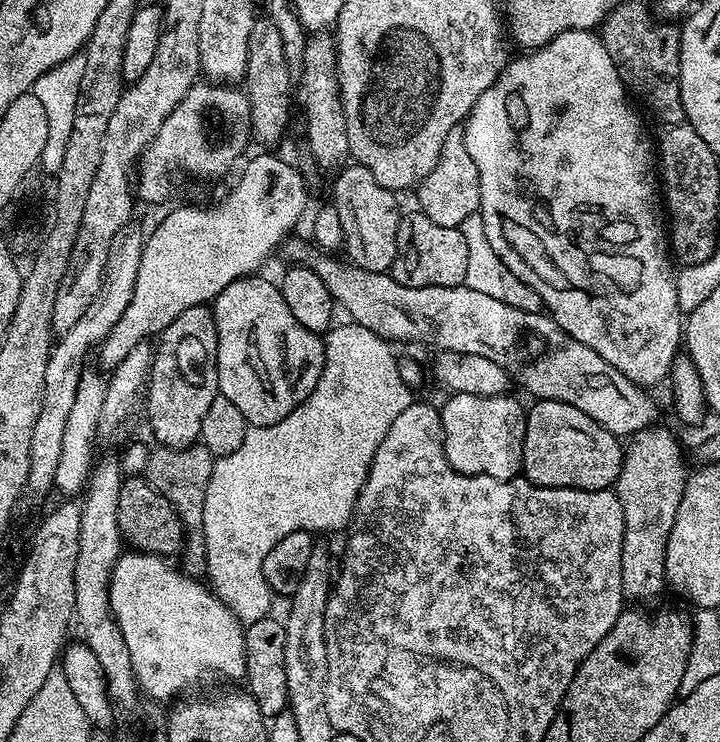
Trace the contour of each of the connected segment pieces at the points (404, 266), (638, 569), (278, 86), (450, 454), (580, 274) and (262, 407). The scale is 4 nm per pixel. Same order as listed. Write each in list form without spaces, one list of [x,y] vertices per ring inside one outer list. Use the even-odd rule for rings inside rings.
[[[419,210],[405,211],[398,222],[396,253],[390,274],[402,286],[458,286],[466,278],[466,238],[459,228],[438,226]]]
[[[653,426],[644,428],[641,432],[637,432],[635,436],[627,441],[626,451],[624,453],[624,465],[620,468],[620,473],[614,485],[614,491],[618,502],[622,502],[622,514],[624,515],[624,545],[622,546],[622,586],[624,587],[625,597],[636,600],[648,600],[651,596],[659,594],[663,588],[666,588],[665,570],[666,570],[666,546],[667,539],[670,538],[670,532],[674,527],[675,514],[678,512],[679,502],[682,500],[683,490],[686,486],[689,476],[689,469],[684,469],[684,452],[680,449],[680,444],[676,441],[676,436],[668,428],[660,428],[661,426]]]
[[[270,18],[253,19],[250,30],[250,46],[246,50],[246,70],[242,81],[243,91],[248,93],[250,102],[251,139],[260,144],[276,144],[284,136],[288,128],[288,107],[294,104],[294,72],[286,62],[286,50],[282,46],[282,34],[278,34],[278,26]]]
[[[452,394],[439,409],[444,435],[444,453],[448,465],[467,476],[489,476],[499,480],[513,479],[521,471],[522,408],[512,397]]]
[[[566,30],[541,48],[520,55],[524,56],[518,57],[517,60],[516,57],[509,59],[507,66],[501,70],[500,77],[480,95],[478,102],[472,107],[472,113],[462,125],[466,154],[474,158],[474,166],[478,170],[478,214],[482,218],[482,226],[486,226],[486,238],[489,239],[494,254],[502,258],[506,267],[540,295],[541,305],[546,309],[547,315],[551,316],[554,322],[558,322],[558,326],[562,326],[562,330],[566,330],[570,338],[578,338],[582,346],[590,346],[594,354],[600,354],[606,362],[610,362],[614,370],[626,374],[626,378],[630,378],[634,383],[641,386],[656,384],[663,376],[665,379],[671,373],[672,364],[681,351],[682,313],[678,306],[676,278],[674,267],[672,268],[673,261],[670,259],[666,228],[662,223],[661,213],[659,216],[652,205],[652,199],[655,196],[657,199],[658,196],[658,164],[654,159],[654,144],[646,131],[645,121],[634,107],[628,89],[620,80],[618,70],[614,66],[614,58],[610,58],[603,40],[595,31]]]
[[[264,274],[243,276],[230,282],[222,294],[218,294],[211,305],[212,316],[216,319],[218,330],[218,386],[220,395],[225,396],[242,412],[242,417],[249,425],[261,428],[274,422],[282,422],[314,390],[324,365],[324,342],[317,333],[306,330],[290,314],[286,298],[282,298],[279,287],[272,284]]]

